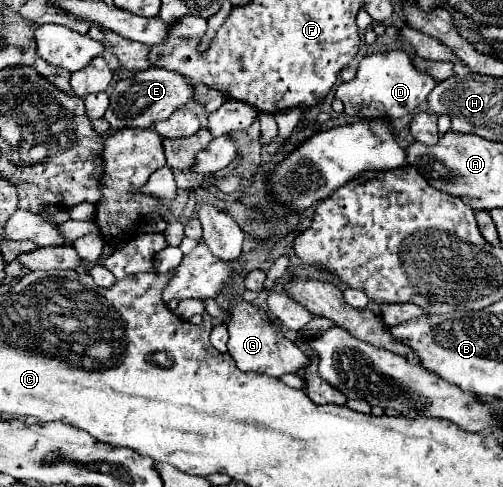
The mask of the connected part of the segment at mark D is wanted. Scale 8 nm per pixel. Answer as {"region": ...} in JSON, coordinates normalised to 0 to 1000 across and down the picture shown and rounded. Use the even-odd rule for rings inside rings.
{"region":[[[751,105],[716,125],[708,158],[692,170],[676,170],[664,199],[684,211],[688,236],[708,236],[720,244],[779,244],[803,240],[831,224],[863,179],[867,166],[843,150],[831,150],[815,113],[803,105]]]}

